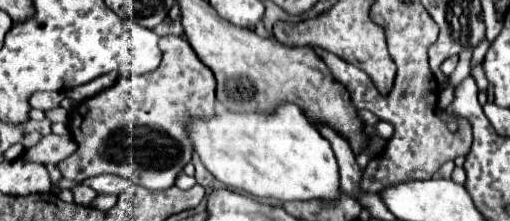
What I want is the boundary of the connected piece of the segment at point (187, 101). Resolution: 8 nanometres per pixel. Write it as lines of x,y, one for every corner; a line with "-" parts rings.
163,36
159,40
159,48
163,50
163,60
157,70
133,78
125,78
119,74
117,82
111,88
71,108
69,132
77,144
77,150
57,164
65,180
79,184
91,176
117,174
131,180
133,184
159,192
171,188
175,184
177,174
185,168
187,162
191,162
191,144
187,144
187,136
183,136
183,124
179,124
177,118
183,116
185,110
199,112
205,116
215,110
215,76
195,56
193,48
183,36

